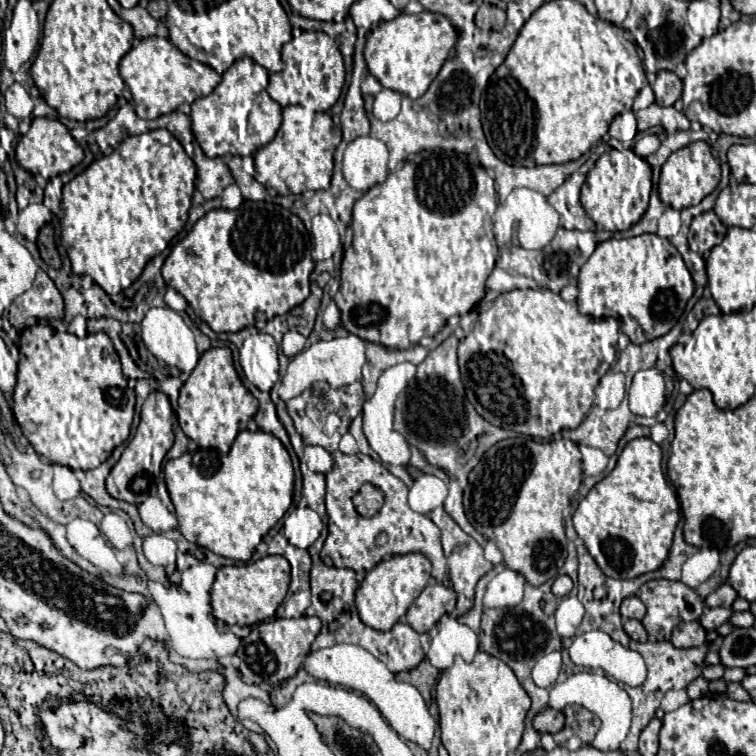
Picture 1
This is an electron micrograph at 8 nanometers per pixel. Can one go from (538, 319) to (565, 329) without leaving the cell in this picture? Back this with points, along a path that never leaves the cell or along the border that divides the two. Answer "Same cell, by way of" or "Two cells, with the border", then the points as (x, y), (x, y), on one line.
Same cell, by way of (549, 326)

